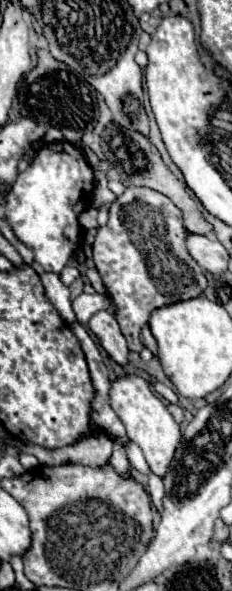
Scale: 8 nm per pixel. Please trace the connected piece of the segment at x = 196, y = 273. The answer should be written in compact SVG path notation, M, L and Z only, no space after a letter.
M126 187L110 205L108 223L98 229L94 241L94 263L108 287L110 299L118 307L118 325L130 351L142 351L140 329L150 313L178 299L200 297L206 289L206 277L200 265L188 255L188 231L180 209L162 193L146 187Z

